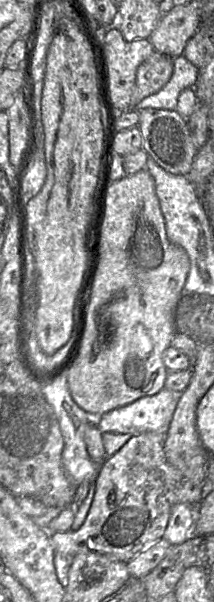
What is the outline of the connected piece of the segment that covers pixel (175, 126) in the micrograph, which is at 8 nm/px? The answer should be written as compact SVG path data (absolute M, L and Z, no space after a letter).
M145 108L139 111L138 128L143 138L143 150L159 166L171 174L187 176L198 152L191 137L187 119L177 110Z

